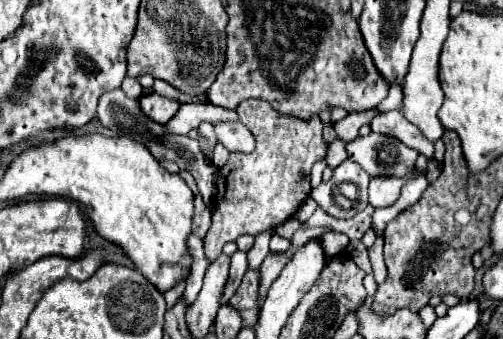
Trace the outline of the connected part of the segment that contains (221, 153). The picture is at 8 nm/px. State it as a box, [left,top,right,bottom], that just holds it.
[212,143,230,168]

